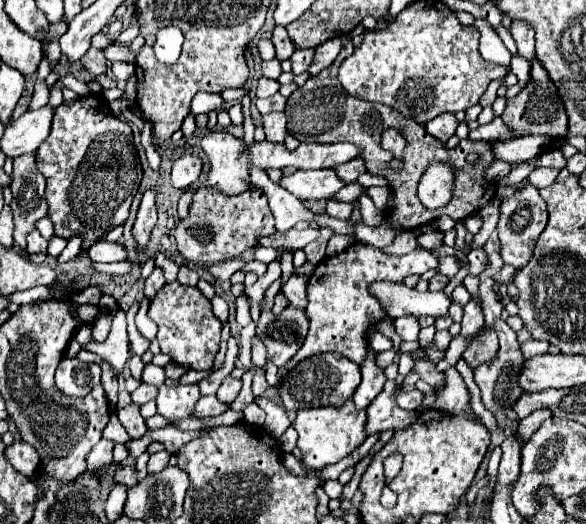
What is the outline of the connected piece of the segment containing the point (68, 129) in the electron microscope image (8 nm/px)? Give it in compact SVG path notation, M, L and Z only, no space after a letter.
M89 94L73 104L61 104L55 108L51 134L37 150L37 168L47 180L47 188L45 188L45 198L49 204L47 216L55 224L55 236L67 240L79 236L83 240L81 244L83 254L87 254L91 244L95 244L107 232L111 232L113 228L117 228L127 220L131 202L143 178L139 154L133 144L131 126L111 114L109 102L101 94Z

